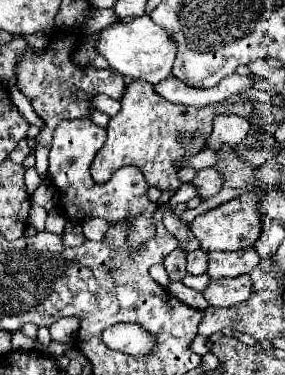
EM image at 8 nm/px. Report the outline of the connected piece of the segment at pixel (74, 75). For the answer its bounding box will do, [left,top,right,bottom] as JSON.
[18,34,126,176]

